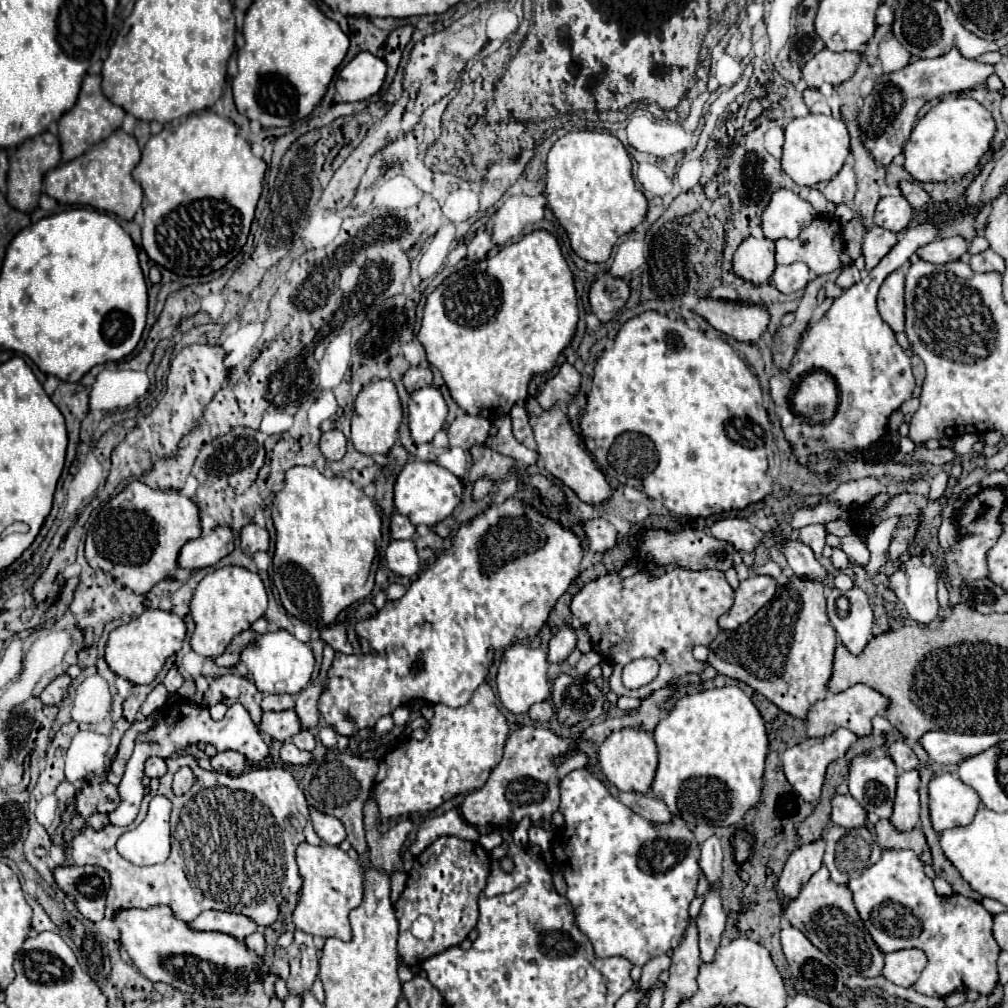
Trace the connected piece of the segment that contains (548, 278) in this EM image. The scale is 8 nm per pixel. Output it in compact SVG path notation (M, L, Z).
M537 229L521 241L503 247L497 255L449 275L427 297L417 337L427 351L429 363L441 371L455 403L469 415L481 415L493 421L509 415L511 407L527 397L529 381L535 375L545 375L555 367L563 349L569 347L577 323L579 307L573 273L567 267L557 239L547 229Z

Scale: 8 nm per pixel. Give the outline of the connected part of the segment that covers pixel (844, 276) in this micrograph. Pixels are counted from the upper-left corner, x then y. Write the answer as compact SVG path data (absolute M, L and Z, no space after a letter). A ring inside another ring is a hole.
M851 265L851 267L847 267L847 269L843 269L841 271L841 275L837 277L837 285L839 287L843 287L843 289L849 289L851 285L855 285L855 283L859 283L861 281L861 275L859 275L859 269L855 267L855 265Z

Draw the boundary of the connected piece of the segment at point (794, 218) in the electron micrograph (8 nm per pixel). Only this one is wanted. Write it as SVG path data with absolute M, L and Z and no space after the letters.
M779 189L771 195L771 201L763 213L763 233L767 239L777 241L781 237L791 239L799 237L799 233L811 225L811 221L817 217L815 209L809 205L809 201L803 201L797 193L789 189Z

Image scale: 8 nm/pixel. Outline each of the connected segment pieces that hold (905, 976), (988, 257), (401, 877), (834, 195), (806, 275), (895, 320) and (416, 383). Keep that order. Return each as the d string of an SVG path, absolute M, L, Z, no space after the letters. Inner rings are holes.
M903 949L885 955L883 977L895 985L911 987L927 965L927 957L919 949Z
M987 249L979 255L973 255L969 257L969 265L973 271L977 273L989 273L989 271L995 271L995 273L1003 273L1005 271L1005 261L1003 257L999 257L995 251Z
M395 873L395 875L391 877L391 901L393 901L393 905L395 905L395 901L399 899L399 893L403 893L405 879L407 879L405 873Z
M845 163L845 167L839 171L839 175L835 175L825 187L823 187L823 195L827 201L839 205L839 203L849 203L855 197L855 173L853 169Z
M791 263L791 265L777 265L775 273L771 275L771 283L781 293L795 293L807 287L811 281L811 271L803 263Z
M897 269L885 279L885 283L879 289L879 297L877 297L879 315L895 333L901 333L905 329L903 287L905 287L905 275L901 269Z
M411 367L403 375L403 383L405 383L405 387L407 387L409 393L413 393L413 391L417 391L421 387L427 387L431 381L433 381L431 369L423 369L423 367Z

